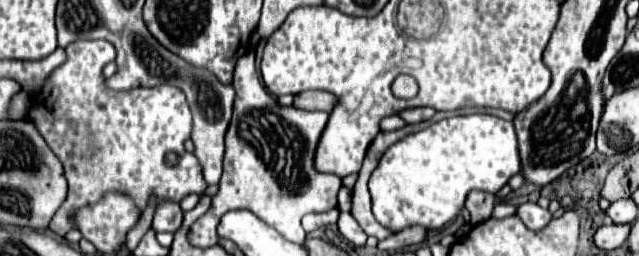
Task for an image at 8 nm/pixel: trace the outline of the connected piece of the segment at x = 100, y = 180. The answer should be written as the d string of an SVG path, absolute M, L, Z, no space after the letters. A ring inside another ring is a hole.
M74 41L66 47L68 59L60 65L44 83L42 91L32 97L32 109L28 119L38 127L48 147L60 159L68 179L68 197L50 221L50 229L64 237L70 229L70 215L74 209L96 203L106 191L124 191L128 193L140 209L146 209L150 195L156 195L156 203L160 199L180 201L182 197L196 193L202 195L206 191L206 181L202 177L202 169L198 159L184 149L184 141L190 139L192 131L192 115L186 103L186 97L180 89L170 85L160 85L154 89L132 89L124 93L110 91L104 85L102 69L106 63L116 59L116 51L108 41ZM176 153L178 163L168 165L166 155Z

